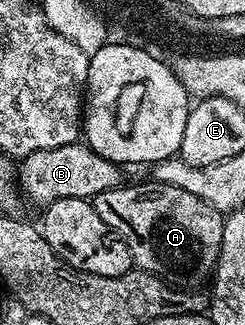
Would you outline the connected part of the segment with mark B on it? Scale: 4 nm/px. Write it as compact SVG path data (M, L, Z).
M87 143L55 146L53 149L37 150L25 156L18 164L18 188L23 199L32 204L47 206L58 198L82 198L91 200L103 192L115 192L125 183L125 169L121 165L102 158Z

